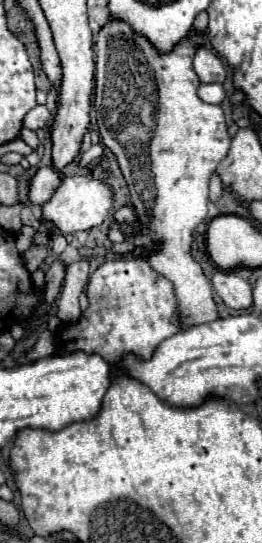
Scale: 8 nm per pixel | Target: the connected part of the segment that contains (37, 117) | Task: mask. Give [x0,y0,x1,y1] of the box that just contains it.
[24,105,52,131]

